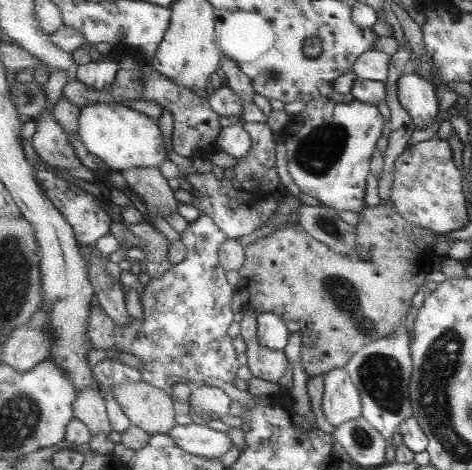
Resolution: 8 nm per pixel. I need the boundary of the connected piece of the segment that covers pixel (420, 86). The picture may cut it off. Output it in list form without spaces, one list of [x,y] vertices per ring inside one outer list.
[[[407,71],[398,81],[398,99],[403,108],[413,117],[416,126],[432,123],[438,114],[436,85],[414,71]]]

